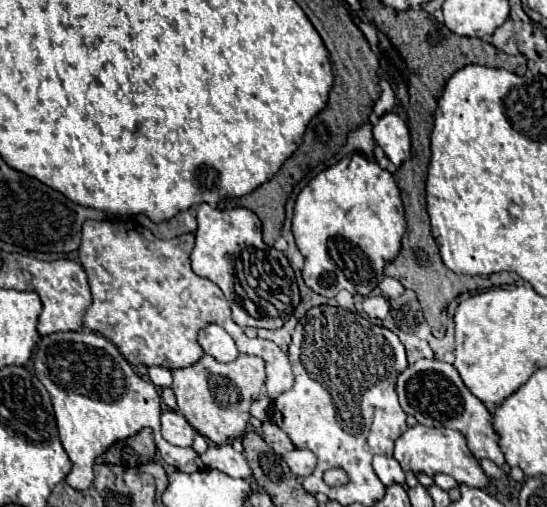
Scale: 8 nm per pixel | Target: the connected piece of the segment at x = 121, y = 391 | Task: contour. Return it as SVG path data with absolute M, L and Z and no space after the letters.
M87 329L45 335L35 353L35 375L53 401L59 439L73 463L65 483L73 489L89 489L93 483L95 459L105 453L109 445L135 435L143 427L153 429L155 445L165 463L185 473L201 471L205 467L193 449L173 447L163 439L159 423L161 397L155 385L139 377L119 349L103 335Z

